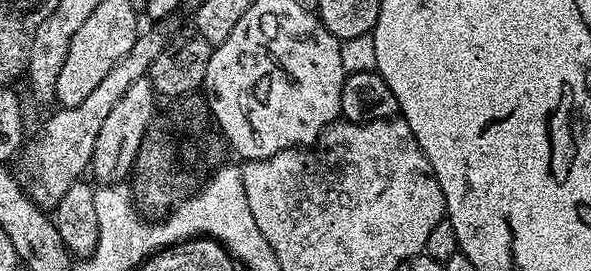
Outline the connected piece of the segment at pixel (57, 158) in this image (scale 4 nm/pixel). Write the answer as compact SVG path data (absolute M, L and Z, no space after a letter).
M175 17L162 18L152 24L149 30L141 29L134 40L134 48L130 48L130 52L126 52L126 56L122 56L122 60L118 60L118 64L114 64L110 72L106 72L106 80L102 80L102 84L98 84L98 88L94 88L90 96L86 96L82 104L56 108L45 120L44 131L33 142L31 139L27 143L26 153L23 155L23 177L26 179L26 189L37 206L54 208L58 200L66 196L70 184L85 177L86 171L92 165L94 144L98 141L98 131L106 121L106 115L114 109L114 104L118 104L118 99L130 89L134 80L147 75L150 64L158 60L162 48L166 48L166 44L171 42L177 33L176 21Z

